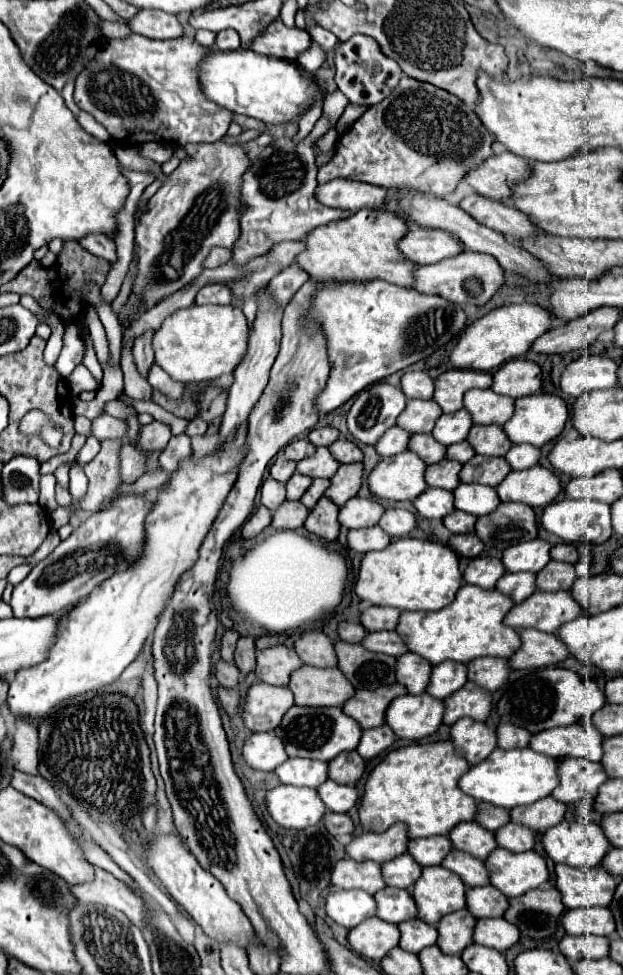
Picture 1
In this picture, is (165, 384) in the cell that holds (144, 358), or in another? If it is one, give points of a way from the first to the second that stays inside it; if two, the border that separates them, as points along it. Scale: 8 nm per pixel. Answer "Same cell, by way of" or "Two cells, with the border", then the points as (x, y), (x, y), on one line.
Two cells, with the border (146, 378), (147, 374), (149, 373), (149, 370), (151, 369), (151, 366), (155, 362)

